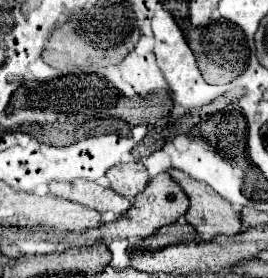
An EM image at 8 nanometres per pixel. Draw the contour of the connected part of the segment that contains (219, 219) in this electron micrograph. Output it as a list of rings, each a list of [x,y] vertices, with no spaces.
[[[172,169],[170,175],[180,183],[180,187],[190,197],[186,221],[196,227],[198,237],[202,241],[210,241],[218,235],[242,233],[240,211],[234,209],[230,201],[218,197],[216,191],[210,189],[206,183],[200,183],[182,171]]]

